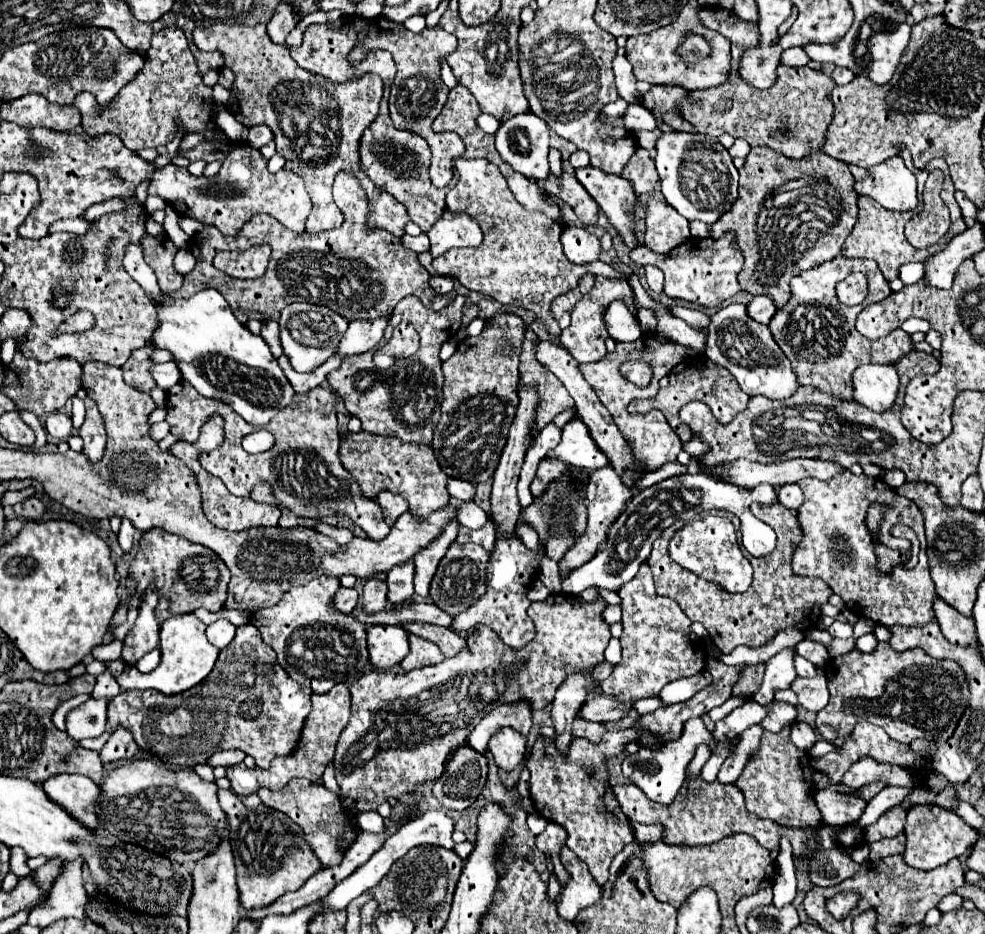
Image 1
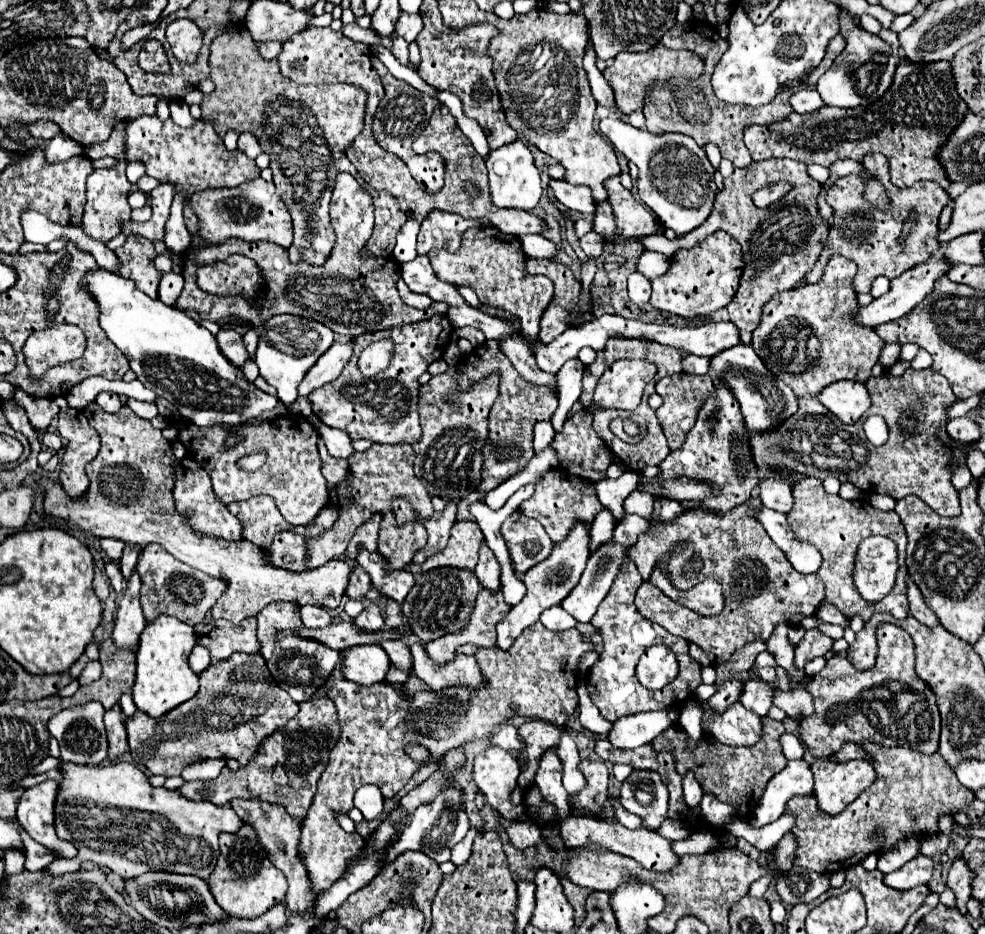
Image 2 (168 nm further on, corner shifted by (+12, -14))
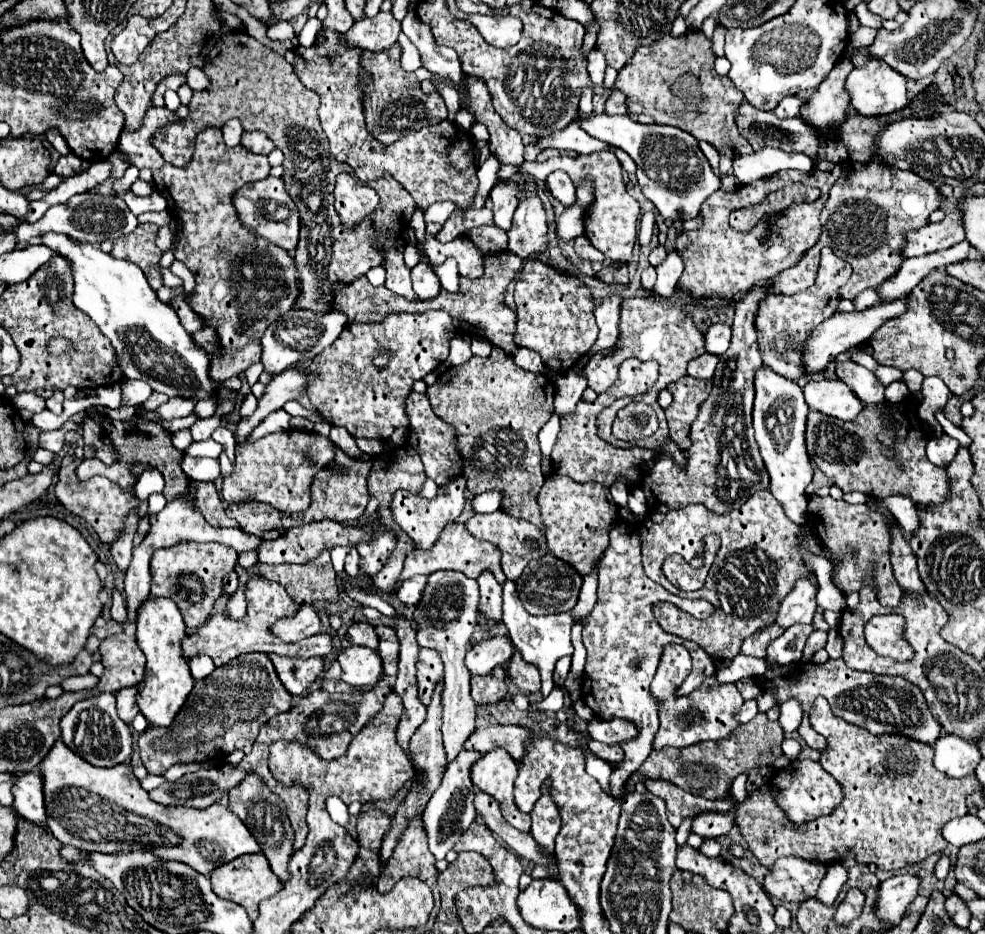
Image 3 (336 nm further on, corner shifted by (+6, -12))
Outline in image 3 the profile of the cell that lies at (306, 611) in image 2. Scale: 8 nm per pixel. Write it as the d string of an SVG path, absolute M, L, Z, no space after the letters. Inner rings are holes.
M301 606L297 616L275 622L271 630L285 642L297 642L301 638L317 634L321 630L319 610L315 606Z

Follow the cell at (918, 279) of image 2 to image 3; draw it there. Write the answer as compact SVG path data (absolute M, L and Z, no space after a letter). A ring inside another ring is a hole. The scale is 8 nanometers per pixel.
M907 296L897 298L895 302L879 302L871 308L865 310L853 310L853 312L839 312L831 318L827 318L825 322L821 322L811 336L803 342L803 362L809 374L817 374L819 370L823 370L827 366L827 362L831 362L837 354L849 350L851 346L859 346L863 342L867 342L871 338L871 334L883 326L883 322L897 318L903 314L903 310L907 310Z

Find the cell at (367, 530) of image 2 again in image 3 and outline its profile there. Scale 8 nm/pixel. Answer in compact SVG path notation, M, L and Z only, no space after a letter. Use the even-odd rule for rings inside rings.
M351 548L347 558L345 558L345 570L349 576L359 576L361 570L359 570L359 552L357 548Z

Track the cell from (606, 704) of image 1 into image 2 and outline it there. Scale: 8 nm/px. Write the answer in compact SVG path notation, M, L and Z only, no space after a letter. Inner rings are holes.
M529 720L519 728L519 740L525 744L525 748L519 750L519 760L525 762L525 768L519 774L519 786L523 790L527 790L533 784L541 756L545 754L545 750L557 746L561 732L561 728L545 720Z

